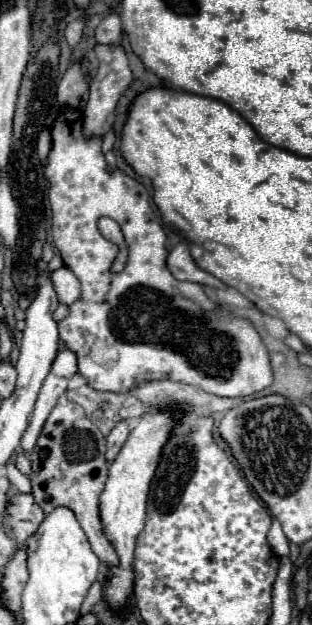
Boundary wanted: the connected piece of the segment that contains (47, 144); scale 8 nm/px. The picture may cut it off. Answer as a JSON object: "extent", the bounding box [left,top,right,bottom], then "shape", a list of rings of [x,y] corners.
{"extent":[37,128,51,166],"shape":[[[48,128],[43,129],[37,139],[37,154],[41,164],[44,166],[47,162],[47,154],[51,149],[51,131]]]}

